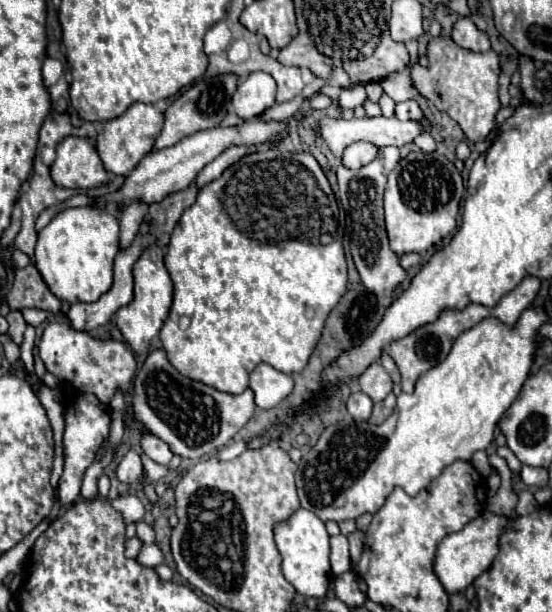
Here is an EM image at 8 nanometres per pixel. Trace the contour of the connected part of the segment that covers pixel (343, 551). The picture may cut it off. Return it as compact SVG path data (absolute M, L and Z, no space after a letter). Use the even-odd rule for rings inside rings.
M339 533L339 535L331 537L331 555L329 555L329 561L331 561L331 573L333 575L341 575L341 573L351 569L349 543L347 543L345 535Z

